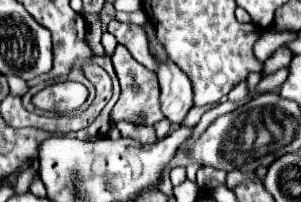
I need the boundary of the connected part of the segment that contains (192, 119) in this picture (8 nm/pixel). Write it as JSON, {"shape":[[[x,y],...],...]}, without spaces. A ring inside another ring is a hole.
{"shape":[[[194,106],[188,114],[186,114],[186,118],[184,118],[184,122],[182,122],[182,126],[184,128],[192,128],[192,126],[196,126],[198,124],[198,120],[200,120],[200,116],[206,112],[208,108],[204,106],[204,108],[198,108],[198,106]]]}

